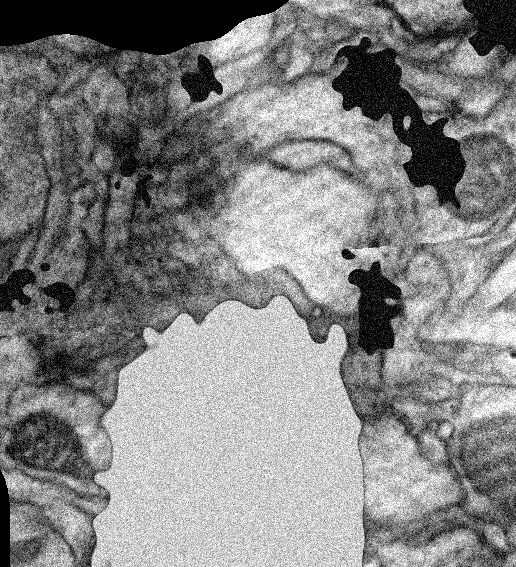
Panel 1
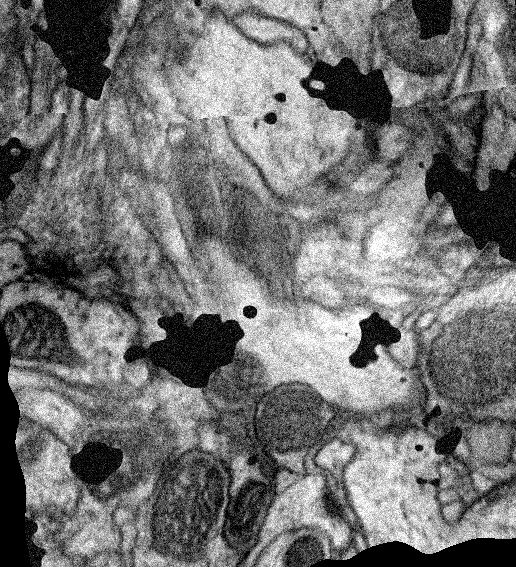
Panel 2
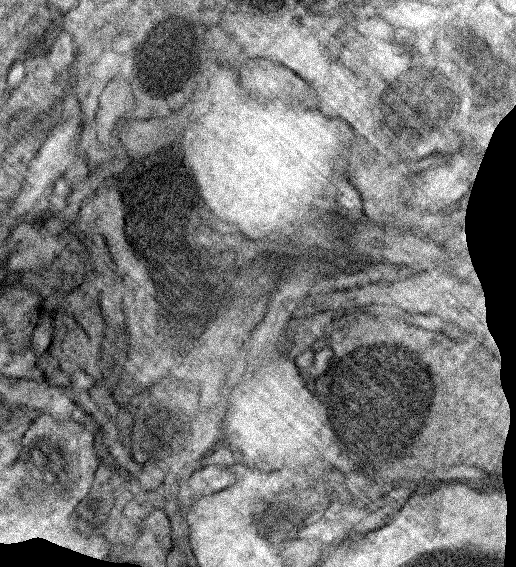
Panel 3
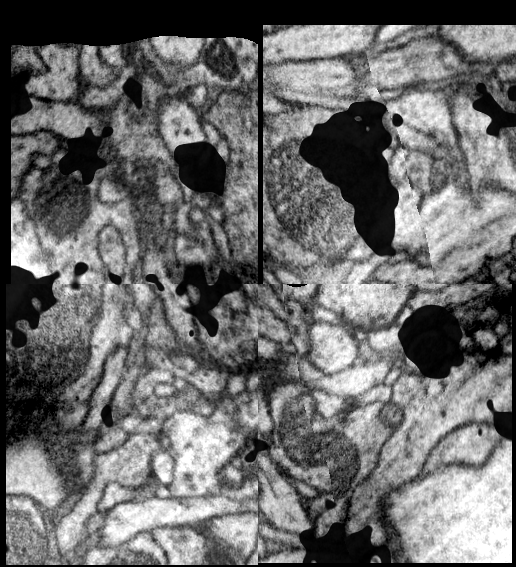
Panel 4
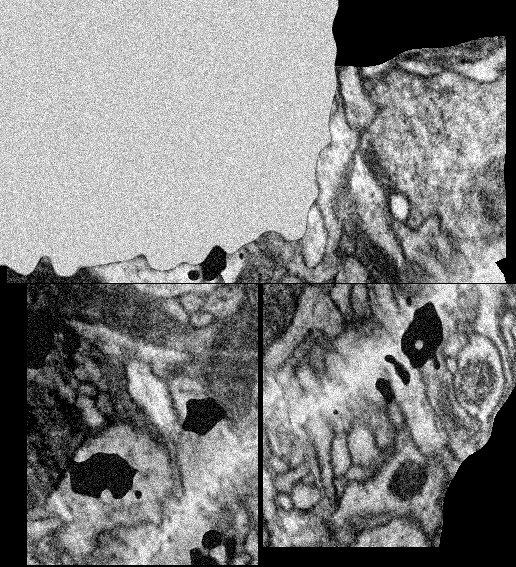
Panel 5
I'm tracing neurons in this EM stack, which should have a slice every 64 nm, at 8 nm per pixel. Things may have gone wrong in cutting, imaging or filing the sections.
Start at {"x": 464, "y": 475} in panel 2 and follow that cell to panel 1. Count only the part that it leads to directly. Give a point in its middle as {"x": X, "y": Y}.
{"x": 481, "y": 564}

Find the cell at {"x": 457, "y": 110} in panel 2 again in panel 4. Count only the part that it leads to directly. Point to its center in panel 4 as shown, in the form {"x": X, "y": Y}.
{"x": 304, "y": 491}

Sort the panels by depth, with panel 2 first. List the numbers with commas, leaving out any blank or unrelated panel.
2, 1, 4, 3, 5

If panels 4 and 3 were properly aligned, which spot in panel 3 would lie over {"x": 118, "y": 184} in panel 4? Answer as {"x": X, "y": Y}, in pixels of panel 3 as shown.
{"x": 118, "y": 36}

